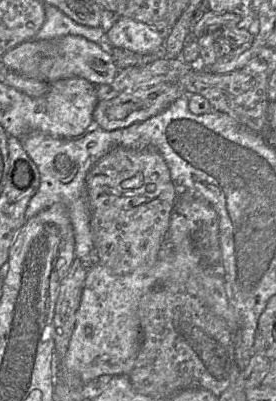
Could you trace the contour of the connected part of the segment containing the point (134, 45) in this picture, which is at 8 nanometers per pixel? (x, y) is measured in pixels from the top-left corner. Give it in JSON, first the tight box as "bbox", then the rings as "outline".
{"bbox":[107,18,167,55],"outline":[[[117,18],[107,31],[107,39],[113,47],[127,49],[141,55],[160,51],[165,44],[167,32],[133,19]]]}

